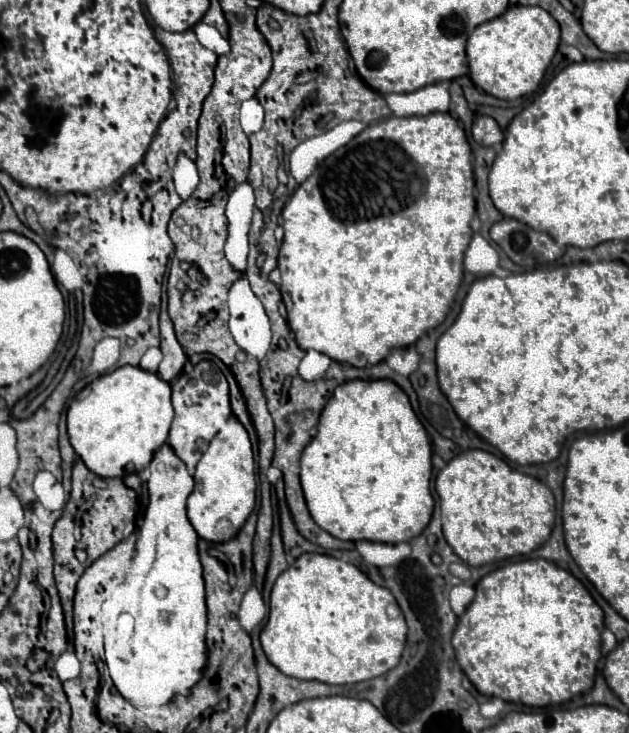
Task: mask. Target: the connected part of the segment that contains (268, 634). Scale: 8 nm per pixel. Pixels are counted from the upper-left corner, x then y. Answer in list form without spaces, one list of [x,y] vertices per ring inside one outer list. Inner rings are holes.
[[[304,553],[276,579],[270,593],[268,623],[260,633],[260,641],[268,661],[288,677],[322,681],[328,685],[352,685],[394,669],[404,651],[406,633],[408,627],[402,611],[386,587],[378,587],[352,563],[330,555]]]

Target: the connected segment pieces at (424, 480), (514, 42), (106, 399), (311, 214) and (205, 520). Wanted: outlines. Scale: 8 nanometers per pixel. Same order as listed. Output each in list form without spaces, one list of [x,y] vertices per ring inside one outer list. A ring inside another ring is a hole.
[[[356,379],[336,387],[320,415],[318,433],[300,459],[300,487],[310,515],[324,531],[344,541],[402,543],[418,537],[428,525],[434,509],[430,475],[432,449],[428,435],[414,415],[406,393],[388,379]]]
[[[514,5],[504,15],[478,25],[466,41],[470,79],[498,99],[518,99],[532,93],[548,69],[560,43],[560,27],[538,7]]]
[[[134,365],[100,375],[83,388],[68,407],[68,435],[84,465],[100,477],[126,477],[146,467],[166,443],[174,417],[170,383]]]
[[[430,113],[426,117],[388,117],[380,123],[368,125],[348,145],[340,147],[334,155],[324,159],[310,175],[310,179],[298,185],[282,211],[284,241],[278,253],[278,269],[282,273],[280,293],[288,311],[288,325],[294,331],[300,349],[314,349],[326,353],[332,361],[350,363],[354,367],[376,365],[384,361],[394,349],[412,347],[422,333],[440,325],[446,319],[464,277],[462,257],[474,233],[470,227],[474,217],[474,171],[470,155],[472,151],[466,141],[464,129],[450,113]]]
[[[230,417],[226,421],[226,425],[218,431],[218,435],[210,441],[208,451],[202,455],[200,463],[196,465],[194,471],[194,491],[188,497],[188,519],[192,523],[192,527],[196,529],[196,533],[210,543],[224,543],[232,537],[238,535],[238,531],[242,529],[244,521],[248,519],[248,515],[252,513],[252,509],[256,503],[256,473],[254,453],[252,453],[252,445],[248,439],[246,429],[240,425],[240,421],[236,417]]]

